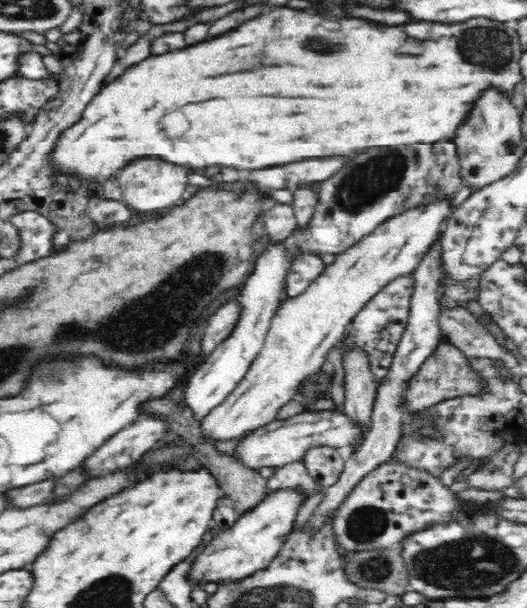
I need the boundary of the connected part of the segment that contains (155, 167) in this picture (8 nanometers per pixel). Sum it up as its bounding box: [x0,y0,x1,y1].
[117,158,189,212]

